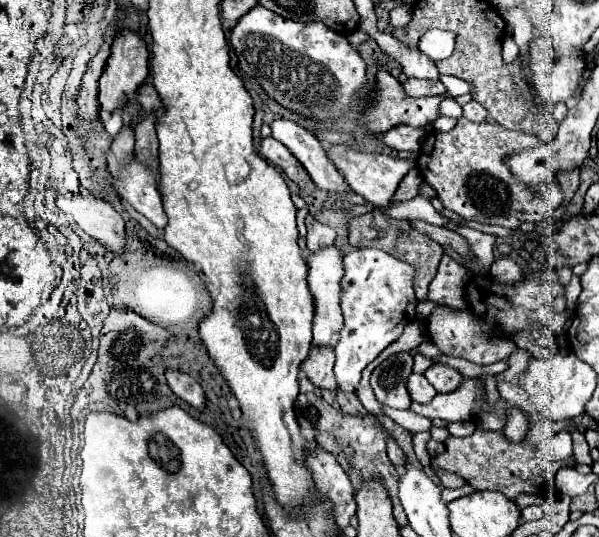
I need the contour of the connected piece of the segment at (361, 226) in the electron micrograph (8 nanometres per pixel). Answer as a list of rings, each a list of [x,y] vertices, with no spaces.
[[[376,208],[364,216],[356,216],[348,222],[348,230],[350,230],[350,244],[358,246],[358,248],[380,248],[388,254],[392,254],[394,258],[400,258],[408,264],[412,264],[416,268],[416,280],[414,280],[414,290],[416,290],[416,298],[418,300],[428,300],[428,286],[436,274],[438,262],[444,254],[442,246],[436,244],[434,240],[430,240],[426,234],[416,234],[416,230],[412,230],[412,226],[408,226],[408,220],[396,220],[390,218],[386,214],[386,208]]]

